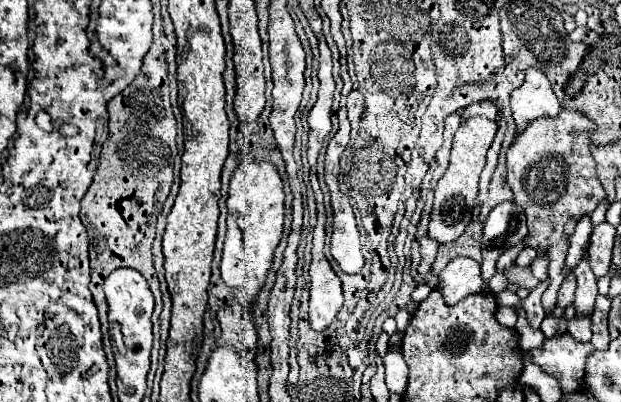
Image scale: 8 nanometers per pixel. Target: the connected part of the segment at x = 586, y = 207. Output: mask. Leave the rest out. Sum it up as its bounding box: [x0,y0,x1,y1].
[507,109,605,305]

